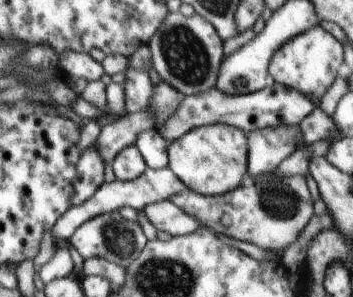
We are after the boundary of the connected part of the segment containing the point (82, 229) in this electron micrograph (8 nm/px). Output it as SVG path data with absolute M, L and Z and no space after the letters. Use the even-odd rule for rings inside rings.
M117 210L96 216L83 223L69 240L69 244L75 247L84 261L92 258L102 258L125 269L141 254L144 242L146 241L141 227L133 221L125 220Z

